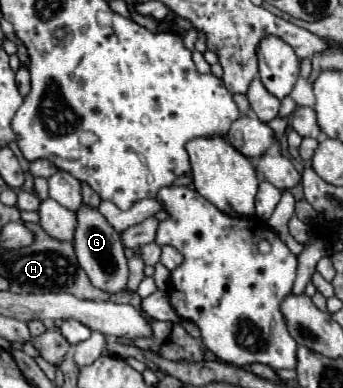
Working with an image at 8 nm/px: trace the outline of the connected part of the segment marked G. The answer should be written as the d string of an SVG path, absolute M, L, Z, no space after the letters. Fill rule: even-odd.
M81 205L75 211L75 217L77 217L77 227L75 227L73 245L75 245L77 261L83 267L83 271L89 275L93 285L97 285L99 289L103 289L107 293L117 293L117 291L125 289L129 269L127 269L127 257L123 253L121 235L107 223L107 219L95 207Z

